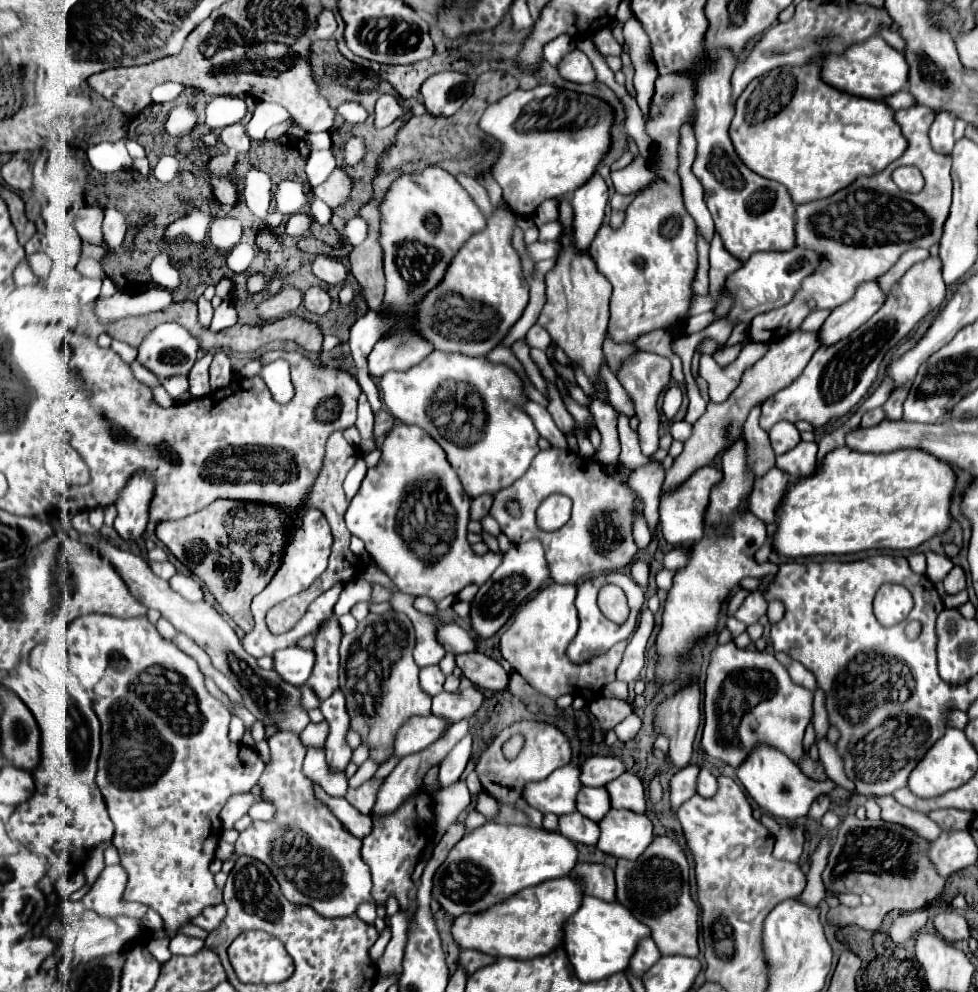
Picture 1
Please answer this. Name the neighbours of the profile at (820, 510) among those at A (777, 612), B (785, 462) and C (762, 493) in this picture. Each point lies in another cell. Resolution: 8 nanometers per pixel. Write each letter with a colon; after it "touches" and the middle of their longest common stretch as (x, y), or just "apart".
A: apart
B: touches (809, 474)
C: touches (777, 505)

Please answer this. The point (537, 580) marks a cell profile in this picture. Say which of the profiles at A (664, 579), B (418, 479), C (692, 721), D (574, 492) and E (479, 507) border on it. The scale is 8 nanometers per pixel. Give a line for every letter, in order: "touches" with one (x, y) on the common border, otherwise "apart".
A: apart
B: touches (493, 571)
C: apart
D: touches (546, 562)
E: apart

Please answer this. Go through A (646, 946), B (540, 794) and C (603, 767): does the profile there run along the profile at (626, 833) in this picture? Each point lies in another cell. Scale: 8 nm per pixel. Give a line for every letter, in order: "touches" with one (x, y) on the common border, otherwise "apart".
A: apart
B: apart
C: apart

